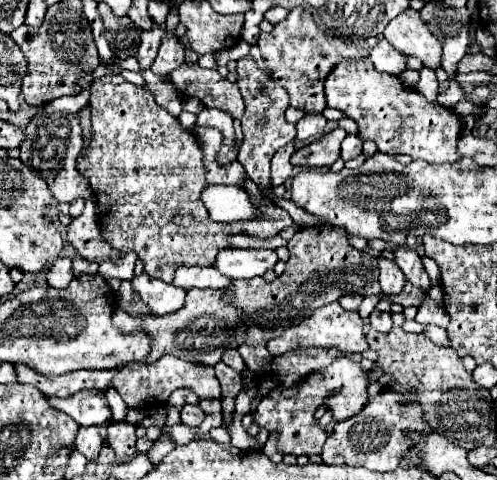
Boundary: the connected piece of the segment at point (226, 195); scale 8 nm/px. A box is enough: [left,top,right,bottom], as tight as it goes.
[202,185,258,223]

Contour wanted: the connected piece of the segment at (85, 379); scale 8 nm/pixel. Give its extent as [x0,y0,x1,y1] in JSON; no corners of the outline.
[14,365,116,397]

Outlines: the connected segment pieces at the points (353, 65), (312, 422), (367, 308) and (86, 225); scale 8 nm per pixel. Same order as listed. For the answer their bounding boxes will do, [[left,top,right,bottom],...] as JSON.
[[326,61,464,163],[254,357,370,455],[358,297,380,319],[66,199,122,261]]

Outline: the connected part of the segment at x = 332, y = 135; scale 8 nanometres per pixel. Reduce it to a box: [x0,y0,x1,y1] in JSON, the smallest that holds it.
[292,127,348,167]

